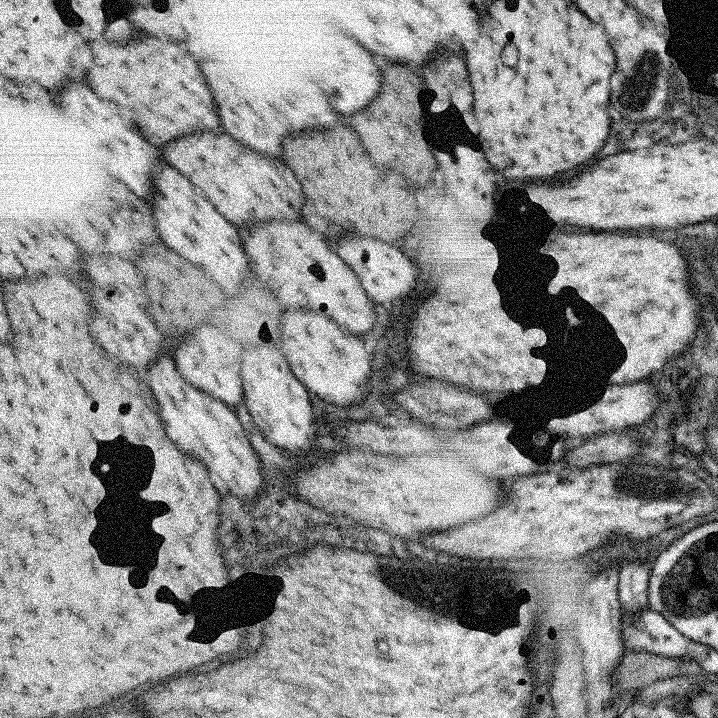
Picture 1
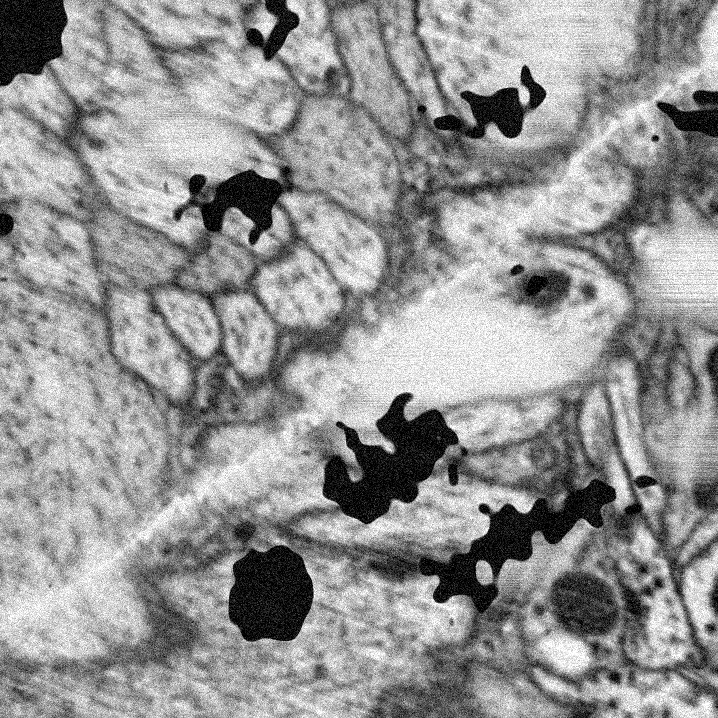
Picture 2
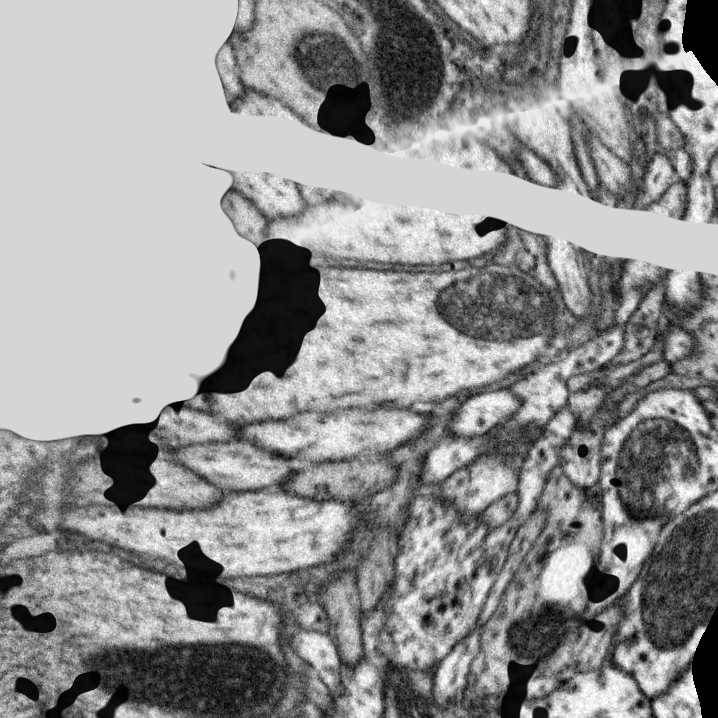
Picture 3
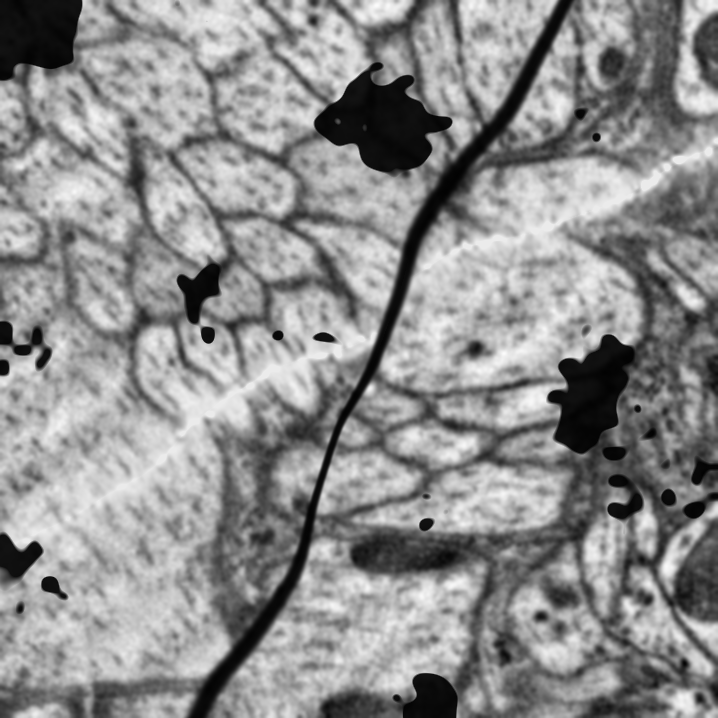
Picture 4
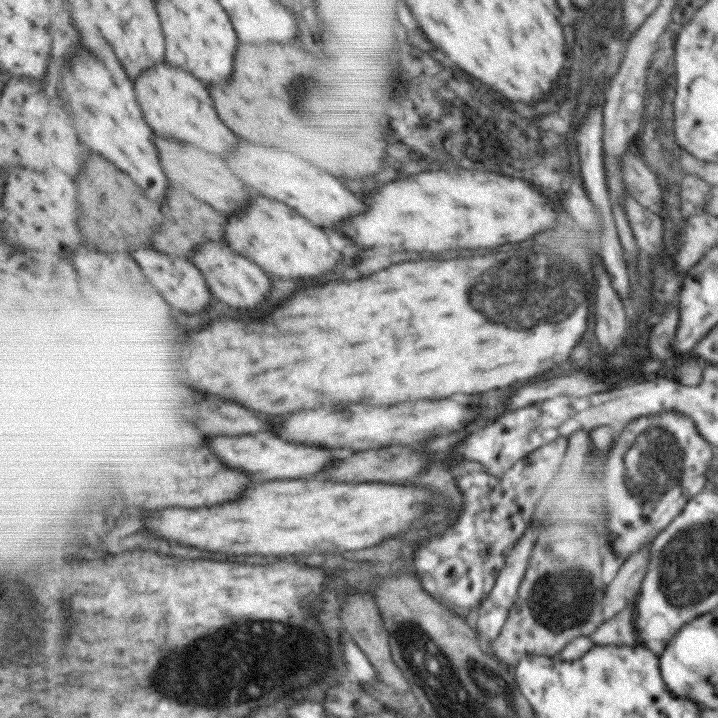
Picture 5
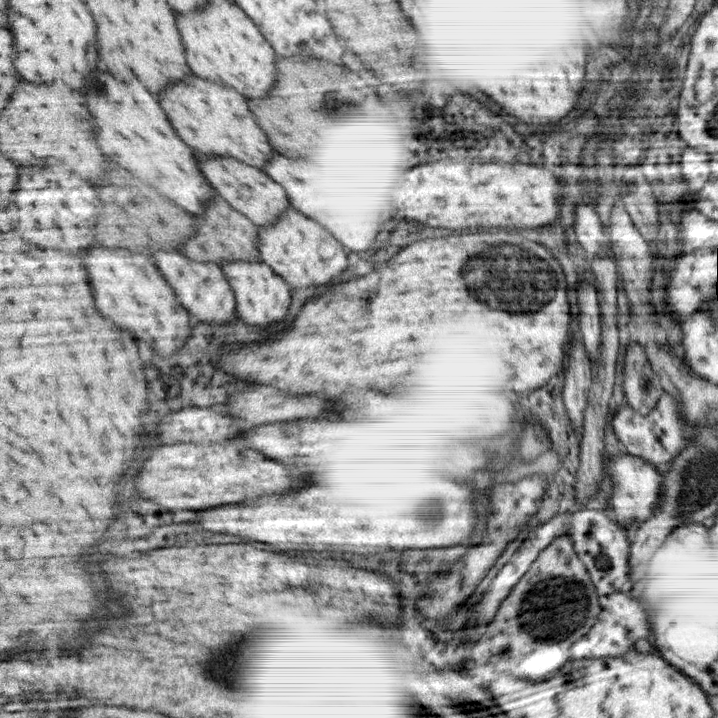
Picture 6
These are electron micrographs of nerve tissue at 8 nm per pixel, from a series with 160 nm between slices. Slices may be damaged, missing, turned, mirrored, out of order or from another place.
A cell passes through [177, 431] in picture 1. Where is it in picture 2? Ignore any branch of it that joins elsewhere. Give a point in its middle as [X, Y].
[140, 337]

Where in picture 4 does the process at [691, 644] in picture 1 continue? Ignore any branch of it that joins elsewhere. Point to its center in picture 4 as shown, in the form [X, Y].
[647, 619]

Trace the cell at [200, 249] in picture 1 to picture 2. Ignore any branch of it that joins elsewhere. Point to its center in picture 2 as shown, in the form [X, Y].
[154, 196]

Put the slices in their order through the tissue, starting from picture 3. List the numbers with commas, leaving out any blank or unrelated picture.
3, 5, 6, 2, 4, 1

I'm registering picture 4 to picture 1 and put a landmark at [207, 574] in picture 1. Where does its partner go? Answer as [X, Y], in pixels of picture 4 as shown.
[239, 591]

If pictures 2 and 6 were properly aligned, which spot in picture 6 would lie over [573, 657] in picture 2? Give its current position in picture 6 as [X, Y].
[540, 667]

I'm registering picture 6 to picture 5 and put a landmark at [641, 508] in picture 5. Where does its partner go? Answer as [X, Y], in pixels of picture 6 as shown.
[627, 525]

